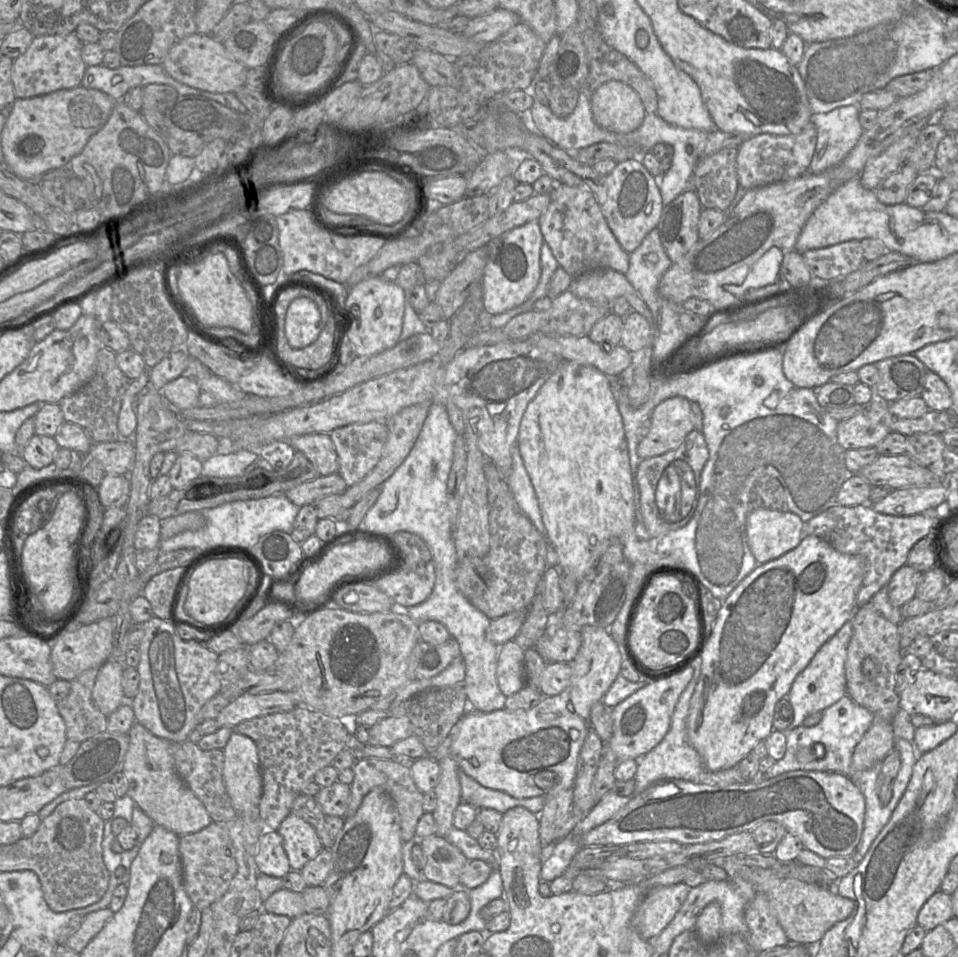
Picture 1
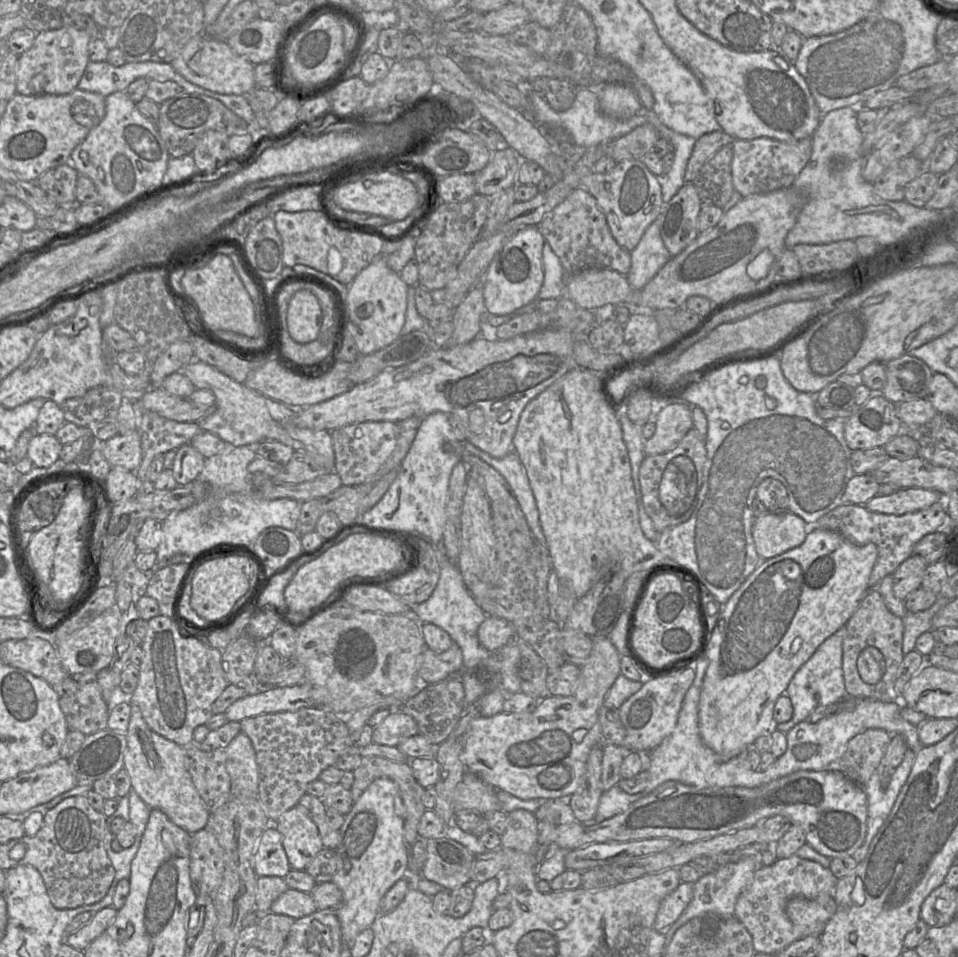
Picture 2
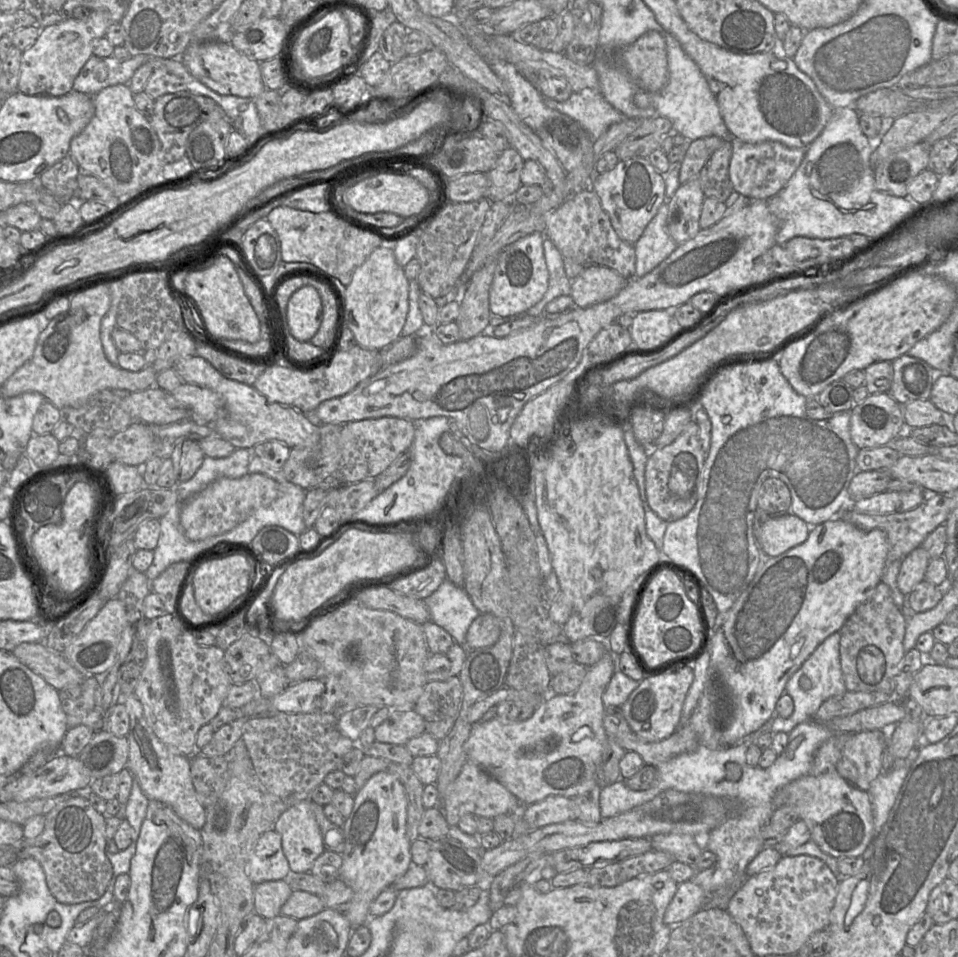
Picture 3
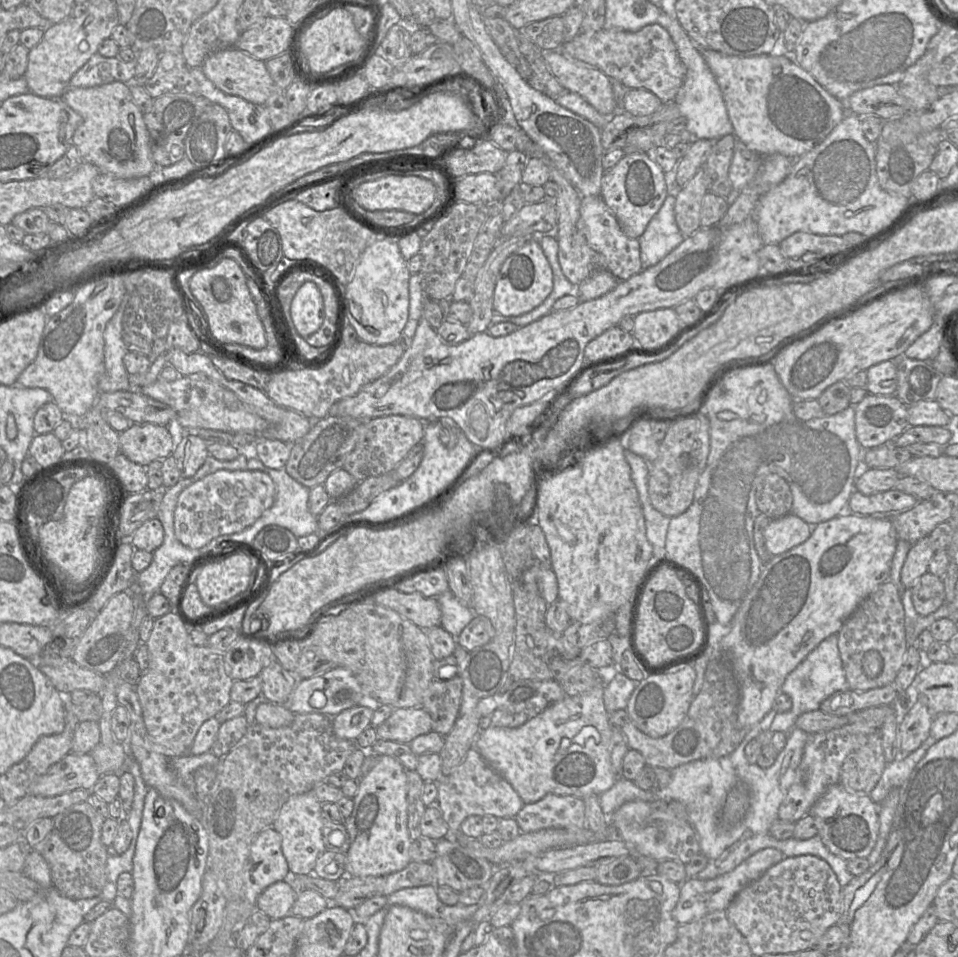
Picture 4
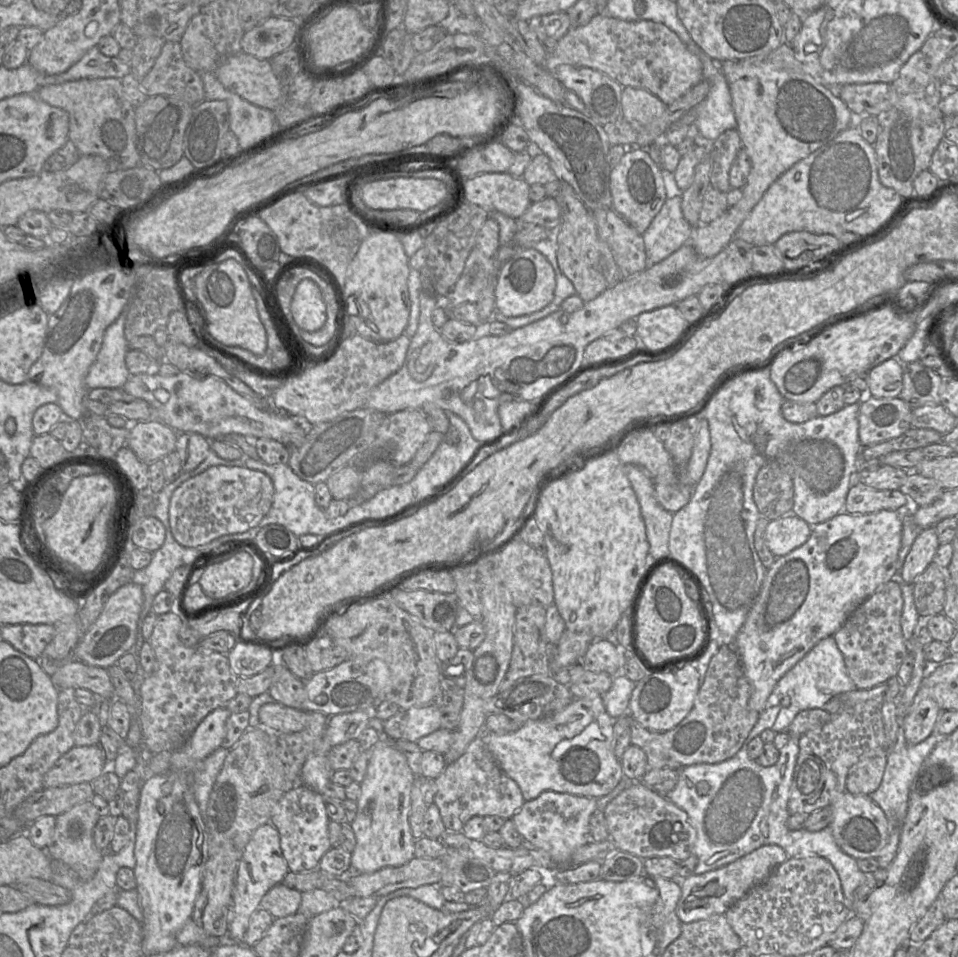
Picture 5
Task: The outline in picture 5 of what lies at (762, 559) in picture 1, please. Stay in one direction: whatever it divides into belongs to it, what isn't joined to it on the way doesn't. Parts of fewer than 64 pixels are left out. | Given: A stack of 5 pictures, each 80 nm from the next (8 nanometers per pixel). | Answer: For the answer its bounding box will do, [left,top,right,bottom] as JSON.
[766,513,812,557]

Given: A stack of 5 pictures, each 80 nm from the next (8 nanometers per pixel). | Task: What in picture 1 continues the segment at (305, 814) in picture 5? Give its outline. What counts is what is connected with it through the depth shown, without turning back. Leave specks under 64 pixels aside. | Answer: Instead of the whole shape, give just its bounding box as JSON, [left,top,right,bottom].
[277,812,323,871]

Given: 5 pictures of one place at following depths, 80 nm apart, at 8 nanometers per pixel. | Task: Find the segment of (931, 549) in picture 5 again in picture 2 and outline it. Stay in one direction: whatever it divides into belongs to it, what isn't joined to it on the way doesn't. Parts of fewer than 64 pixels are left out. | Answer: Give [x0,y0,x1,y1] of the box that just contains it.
[893,554,928,600]

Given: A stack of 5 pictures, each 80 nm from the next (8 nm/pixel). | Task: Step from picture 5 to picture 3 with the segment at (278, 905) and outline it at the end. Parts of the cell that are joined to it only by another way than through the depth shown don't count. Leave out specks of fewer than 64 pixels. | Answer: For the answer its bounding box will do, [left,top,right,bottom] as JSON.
[254,879,292,920]

